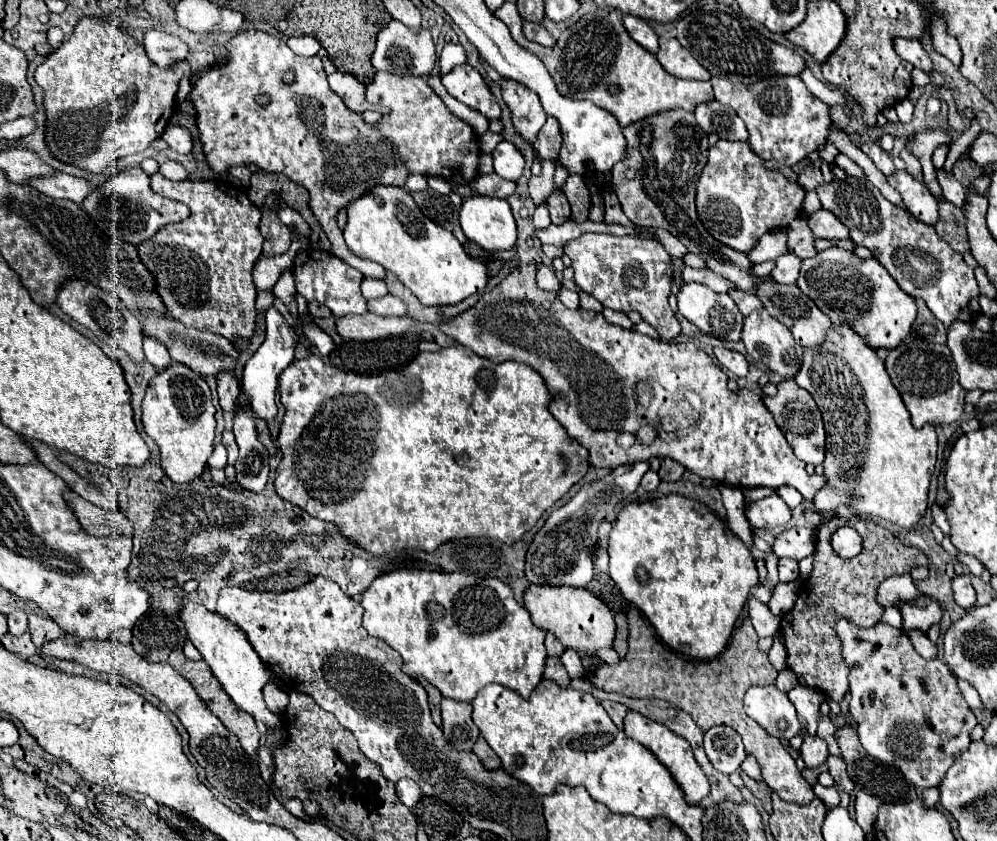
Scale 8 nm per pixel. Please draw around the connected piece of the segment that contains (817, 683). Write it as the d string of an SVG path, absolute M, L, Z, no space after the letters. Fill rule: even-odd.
M833 517L817 531L817 549L811 577L803 583L803 589L793 609L781 617L781 637L787 647L787 667L805 681L807 687L821 691L833 701L843 701L847 693L845 663L841 661L841 645L833 633L833 621L837 617L853 617L857 625L873 627L883 615L883 605L877 603L877 587L881 581L893 575L907 575L915 567L929 567L929 559L923 551L903 545L891 531L873 523L867 517L843 519ZM839 527L855 529L863 539L863 549L851 559L839 557L831 547L831 535Z

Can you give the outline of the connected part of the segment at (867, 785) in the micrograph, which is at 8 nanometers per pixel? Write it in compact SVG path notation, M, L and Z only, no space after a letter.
M843 727L843 729L837 729L835 733L837 741L839 741L839 747L841 747L841 753L843 753L843 759L847 763L847 773L849 777L863 787L863 791L875 795L881 803L909 803L917 797L917 791L915 791L915 785L911 785L903 773L895 767L895 765L887 765L883 761L877 761L875 757L871 757L869 753L865 753L861 749L861 743L859 743L859 737L857 737L857 731L851 729L851 727Z

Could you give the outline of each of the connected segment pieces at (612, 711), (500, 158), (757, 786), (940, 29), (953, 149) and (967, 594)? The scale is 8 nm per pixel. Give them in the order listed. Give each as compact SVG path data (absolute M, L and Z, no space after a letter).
M601 701L601 705L605 707L605 711L611 715L613 723L617 727L623 727L623 719L625 719L625 713L627 713L627 707L623 703L613 703L613 701Z
M503 139L493 151L493 165L495 165L495 173L499 177L517 181L523 175L525 157L517 149L517 145L513 145L513 143Z
M741 773L741 779L743 779L745 787L763 803L765 811L771 813L771 793L773 793L773 791L771 791L763 781L753 781L753 779L749 779L747 773Z
M937 19L933 25L931 25L931 37L933 37L933 47L945 55L949 61L953 61L955 65L961 63L961 51L959 51L959 43L955 37L951 37L947 33L947 27L941 19Z
M978 119L971 121L969 130L962 133L962 135L950 144L949 153L944 163L943 169L947 169L948 173L952 173L952 167L961 155L967 150L980 131Z
M957 575L953 579L953 597L955 603L963 609L971 609L975 603L975 591L971 587L971 579L969 575Z

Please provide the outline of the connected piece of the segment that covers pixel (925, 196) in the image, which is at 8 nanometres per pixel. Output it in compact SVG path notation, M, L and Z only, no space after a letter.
M895 171L893 175L887 177L887 181L893 189L897 189L901 193L903 205L905 205L905 209L909 209L909 213L913 213L919 221L923 221L927 225L935 225L937 201L923 183L913 179L907 171Z

